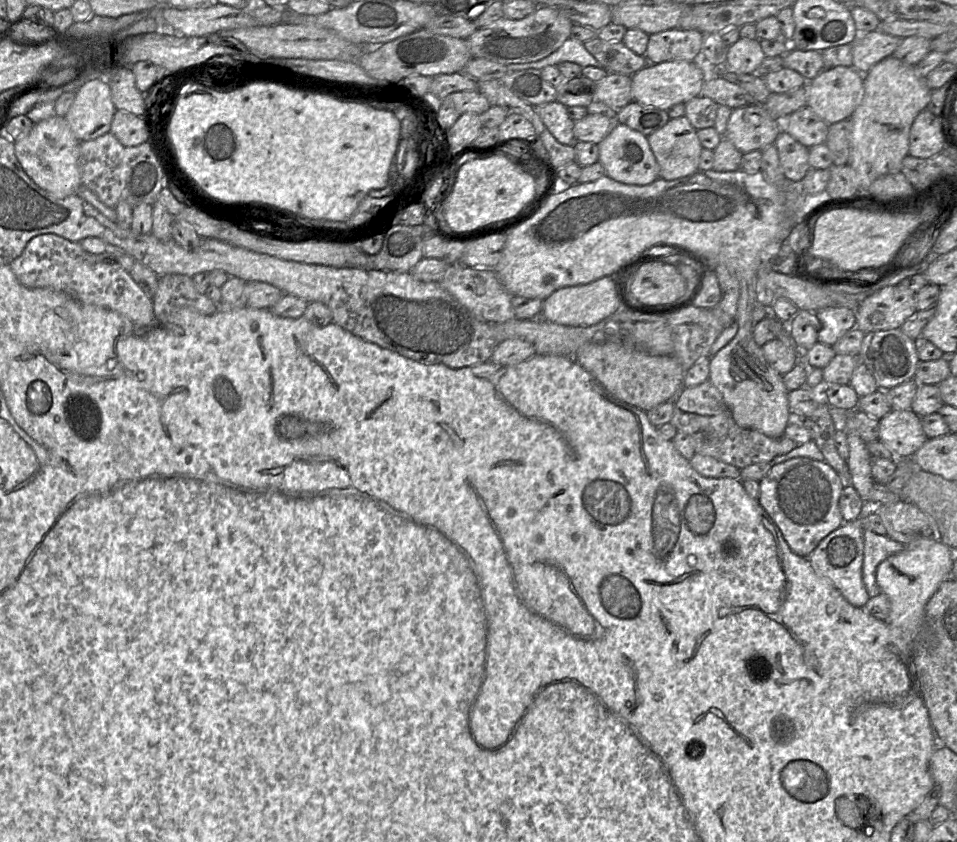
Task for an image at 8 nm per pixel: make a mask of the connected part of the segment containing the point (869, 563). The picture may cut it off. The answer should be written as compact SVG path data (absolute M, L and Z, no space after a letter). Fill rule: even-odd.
M864 531L864 556L862 579L870 598L881 593L876 582L878 565L889 556L904 549L905 545L888 536L878 535L872 531Z

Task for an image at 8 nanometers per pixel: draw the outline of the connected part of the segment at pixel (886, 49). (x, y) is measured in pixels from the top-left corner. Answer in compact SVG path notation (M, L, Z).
M882 30L860 34L853 43L853 67L865 74L874 65L891 56L903 38L889 35Z

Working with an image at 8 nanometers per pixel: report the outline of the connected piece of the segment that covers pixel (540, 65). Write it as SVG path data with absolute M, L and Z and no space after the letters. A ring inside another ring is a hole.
M568 38L555 52L547 57L528 63L506 65L508 72L525 69L543 69L561 62L573 62L582 68L586 66L601 67L600 63L585 49L583 42Z

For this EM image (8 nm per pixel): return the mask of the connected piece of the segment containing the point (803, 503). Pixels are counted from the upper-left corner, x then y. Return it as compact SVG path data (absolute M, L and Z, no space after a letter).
M793 458L774 465L759 482L759 505L780 530L790 550L807 558L820 541L843 523L839 498L846 485L828 463L810 458Z

